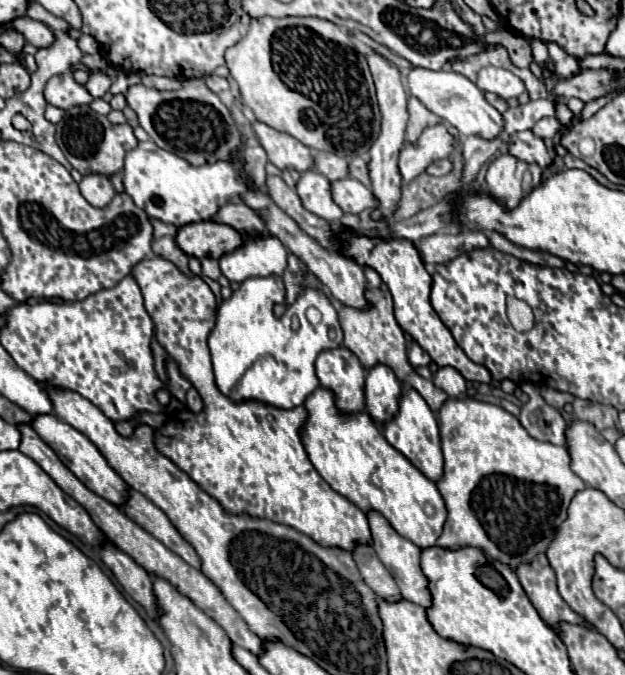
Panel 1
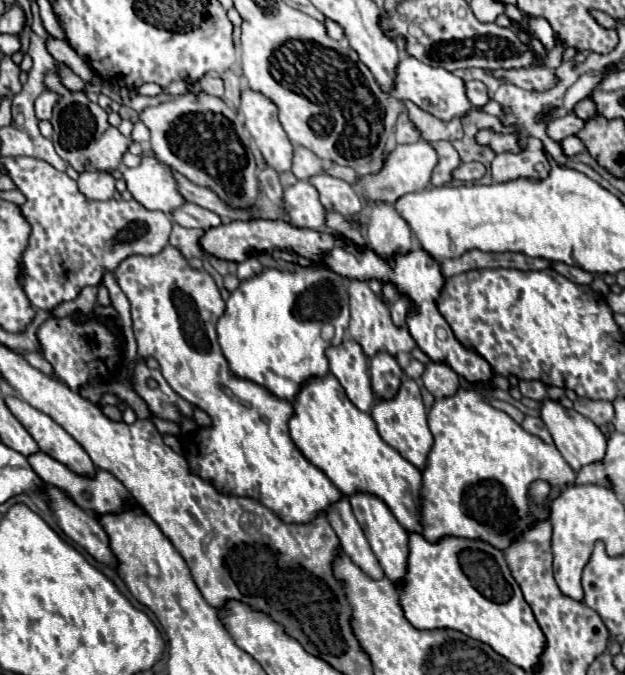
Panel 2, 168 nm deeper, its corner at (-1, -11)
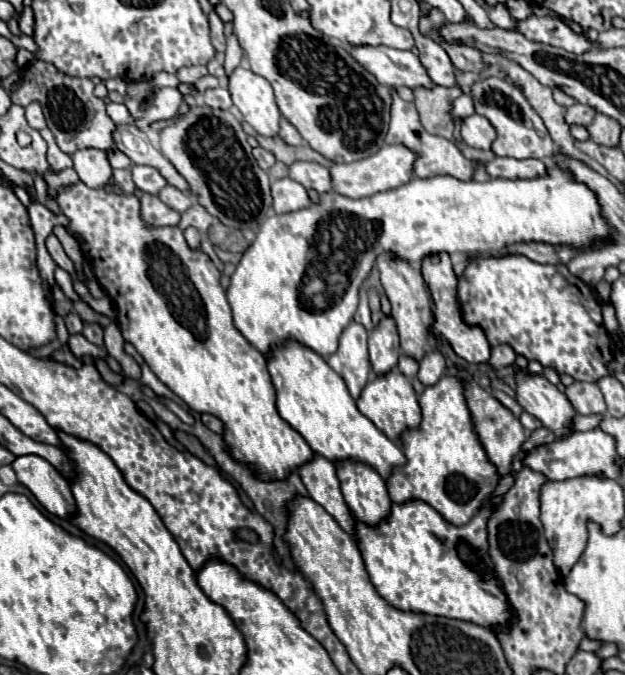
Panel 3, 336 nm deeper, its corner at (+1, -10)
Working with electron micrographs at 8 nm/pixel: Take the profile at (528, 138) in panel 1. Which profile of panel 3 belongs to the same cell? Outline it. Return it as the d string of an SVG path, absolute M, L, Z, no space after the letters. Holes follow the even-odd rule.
M469 115L461 121L461 139L477 149L491 149L491 143L495 139L493 125L483 115Z

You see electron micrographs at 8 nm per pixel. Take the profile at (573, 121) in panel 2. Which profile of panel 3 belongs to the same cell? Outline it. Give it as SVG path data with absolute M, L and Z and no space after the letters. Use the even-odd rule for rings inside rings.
M575 103L573 107L567 109L565 121L567 121L567 123L579 123L579 125L587 127L587 125L593 121L595 113L597 113L597 111L593 111L593 107L583 105L583 103Z

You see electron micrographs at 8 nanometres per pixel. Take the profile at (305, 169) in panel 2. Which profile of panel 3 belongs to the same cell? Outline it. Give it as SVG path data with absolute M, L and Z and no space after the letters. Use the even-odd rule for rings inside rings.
M281 117L281 121L279 121L279 135L281 135L289 145L301 145L301 143L303 143L301 135L297 133L297 129L295 129L285 117Z

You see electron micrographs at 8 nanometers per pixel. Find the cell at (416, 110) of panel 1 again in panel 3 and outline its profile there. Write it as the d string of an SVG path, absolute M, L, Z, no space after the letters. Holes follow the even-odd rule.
M435 85L431 89L417 87L415 105L417 105L419 117L421 117L421 125L433 135L451 139L455 125L449 115L449 107L451 107L451 101L457 99L461 93L463 91L459 85L455 85L455 87Z

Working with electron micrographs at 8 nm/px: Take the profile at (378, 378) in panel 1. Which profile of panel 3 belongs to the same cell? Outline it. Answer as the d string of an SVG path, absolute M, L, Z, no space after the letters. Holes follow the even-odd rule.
M385 315L375 329L369 333L369 359L377 375L383 375L397 367L399 357L399 335L391 315Z

